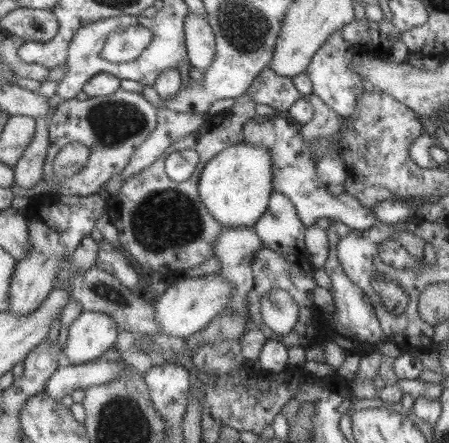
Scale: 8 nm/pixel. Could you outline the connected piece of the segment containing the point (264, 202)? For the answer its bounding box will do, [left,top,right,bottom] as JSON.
[199,141,274,227]

